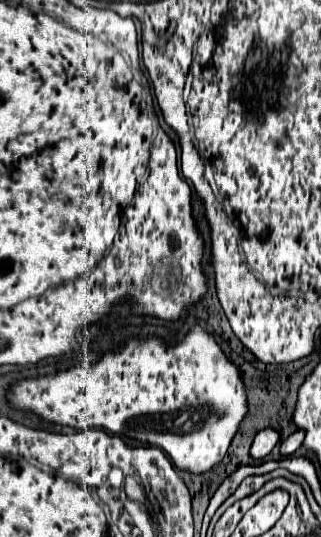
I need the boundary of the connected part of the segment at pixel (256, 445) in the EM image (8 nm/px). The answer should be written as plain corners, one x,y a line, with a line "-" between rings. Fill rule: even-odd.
262,429
256,437
254,437
254,443
250,447
250,457
254,461
260,461
264,459
272,449
274,445
278,443
278,433
274,429

